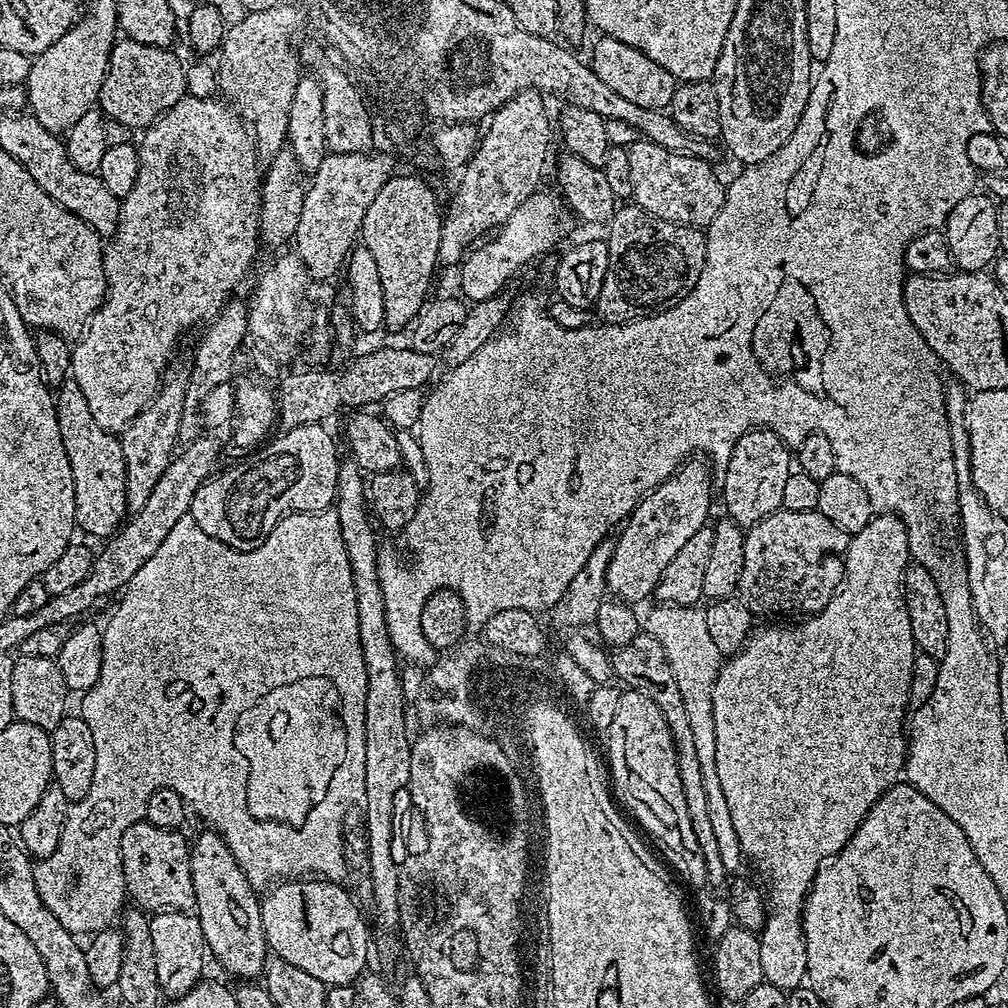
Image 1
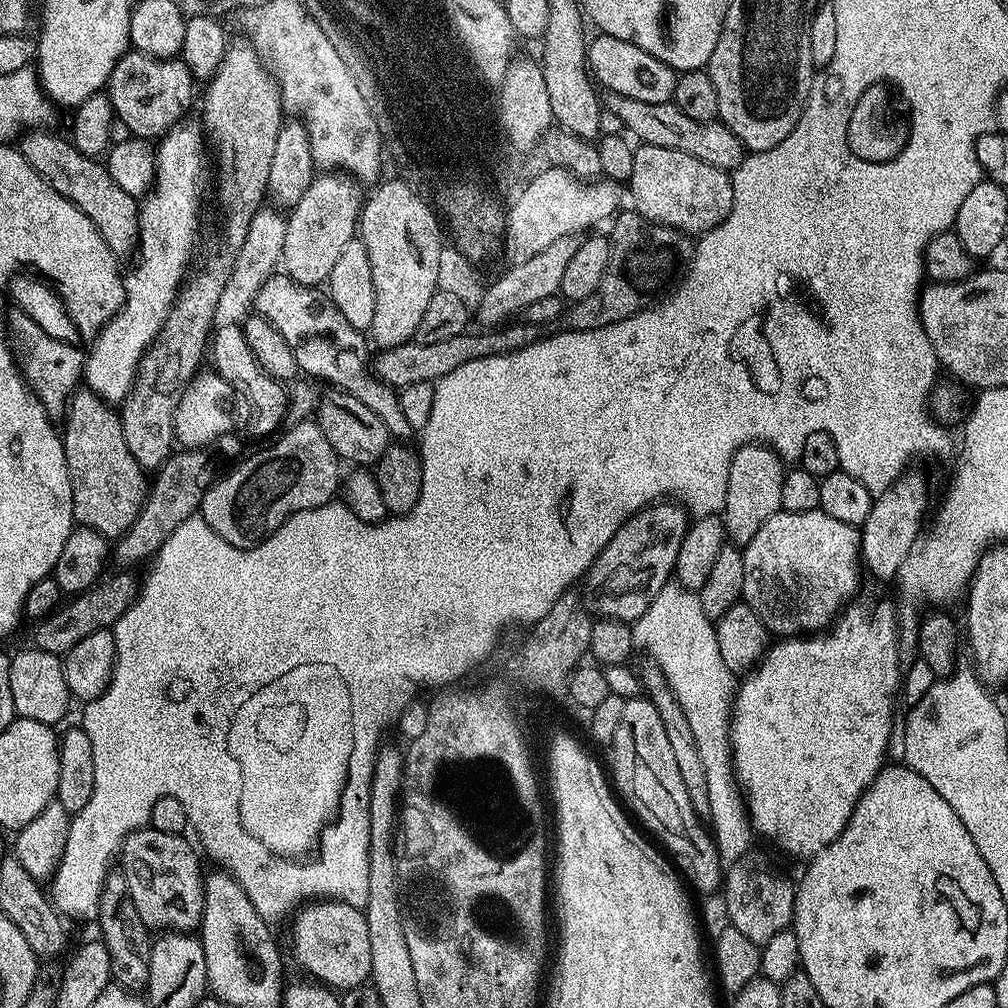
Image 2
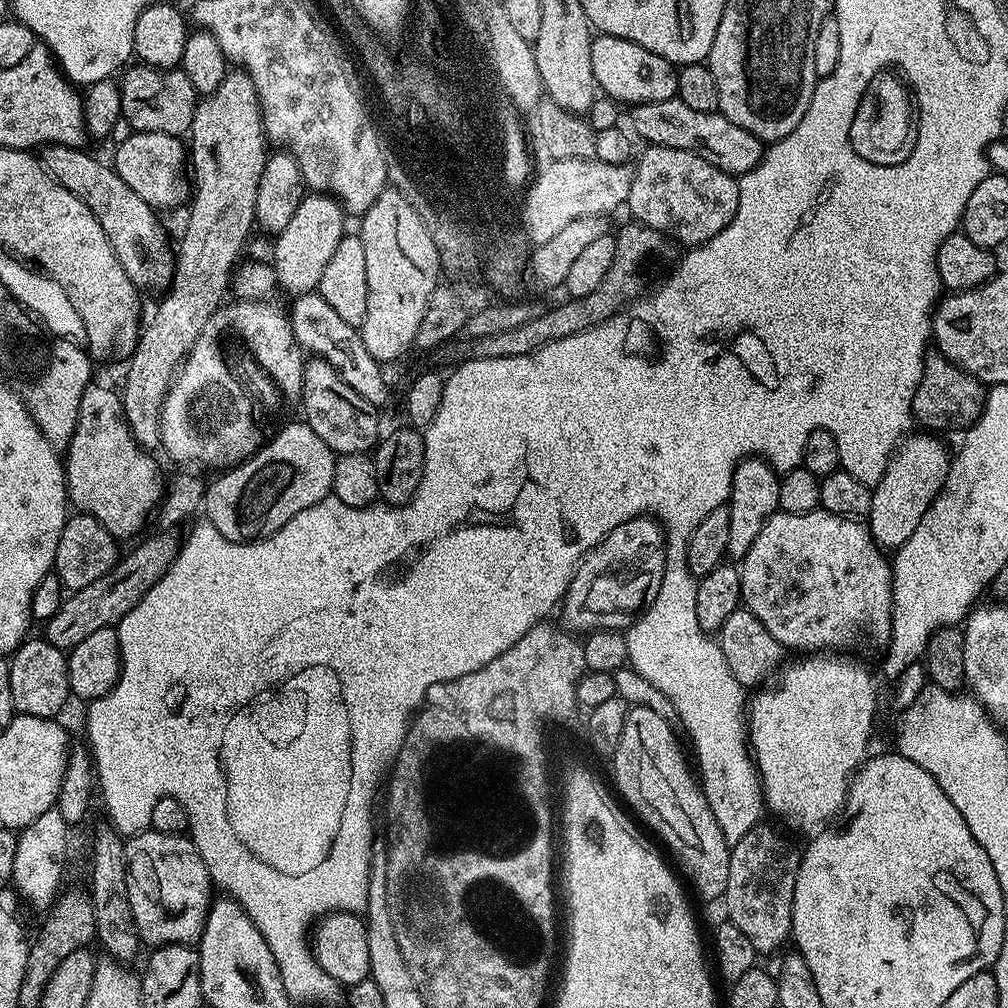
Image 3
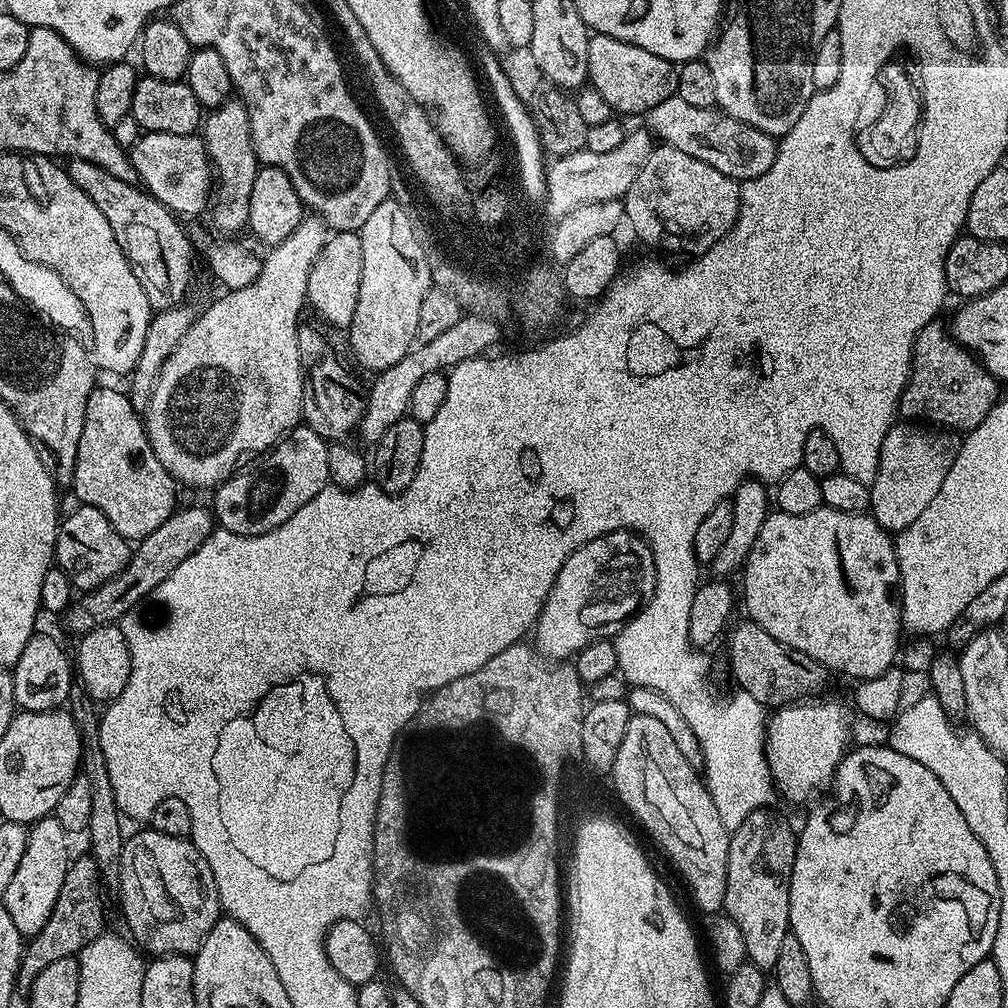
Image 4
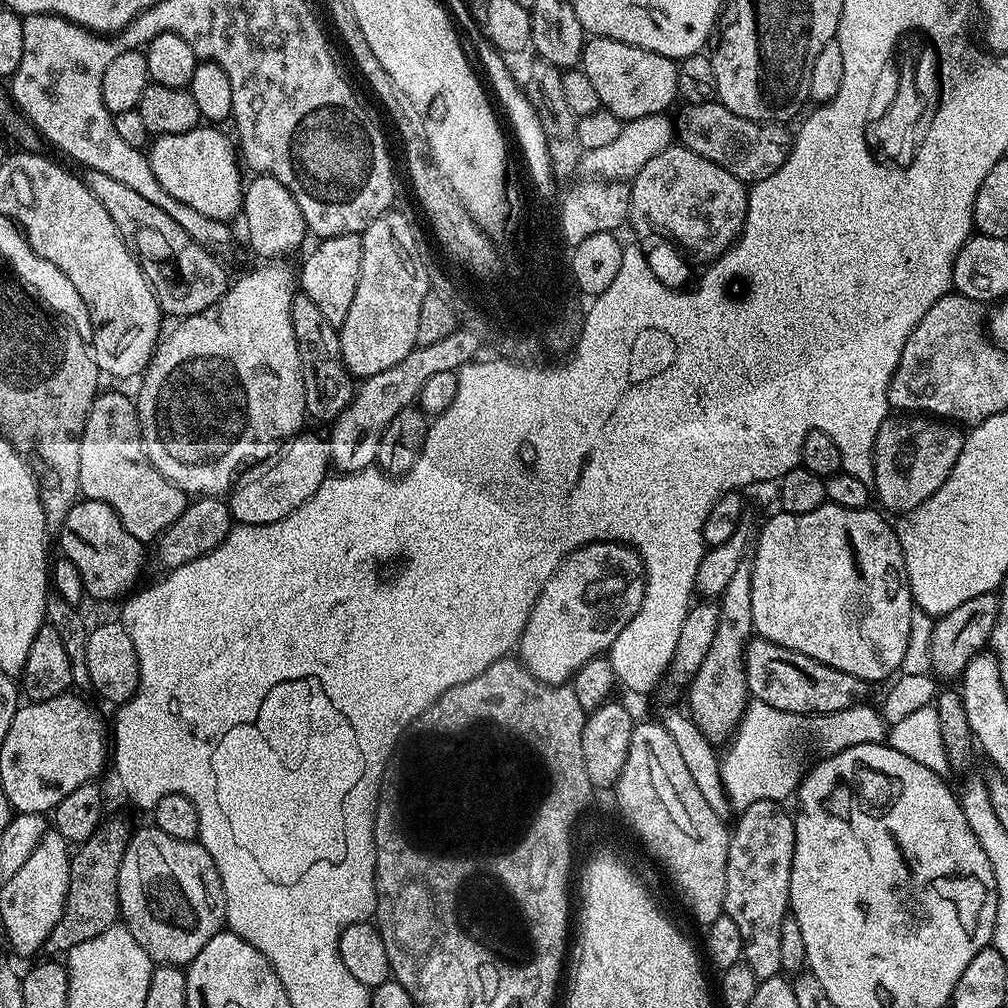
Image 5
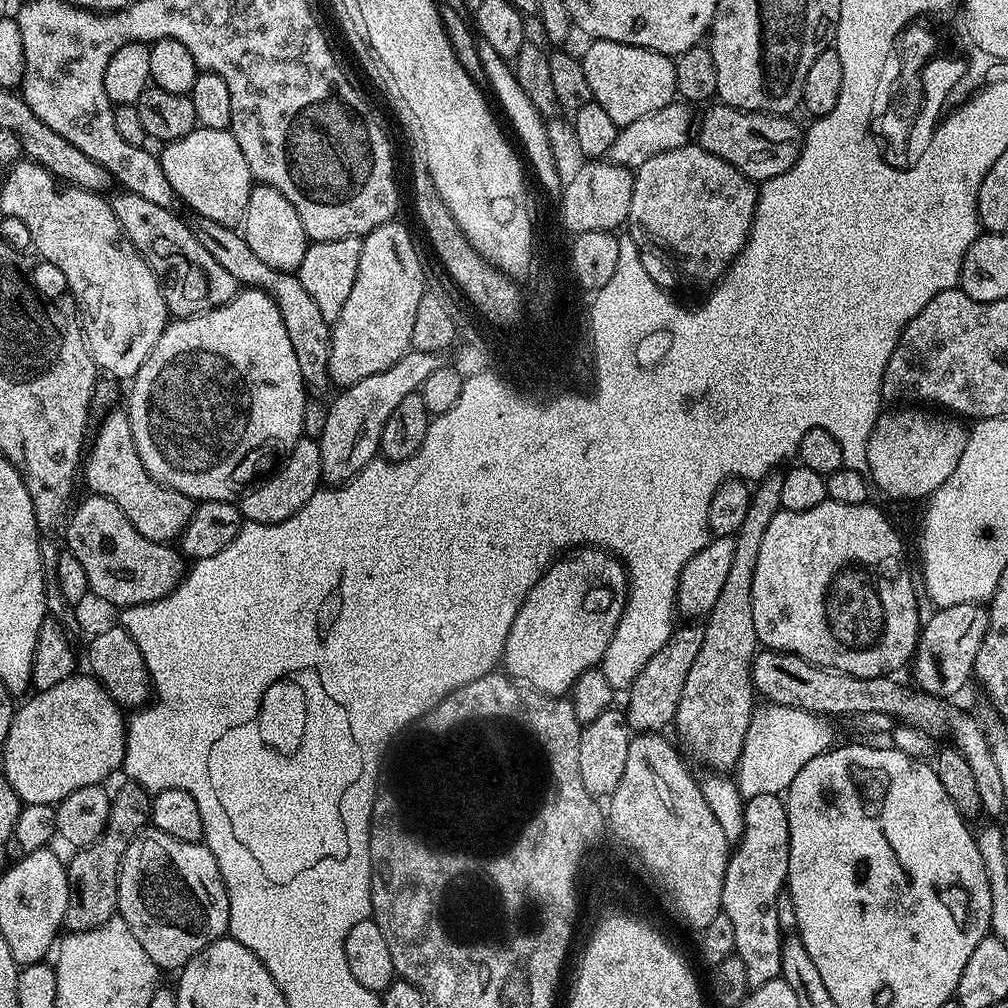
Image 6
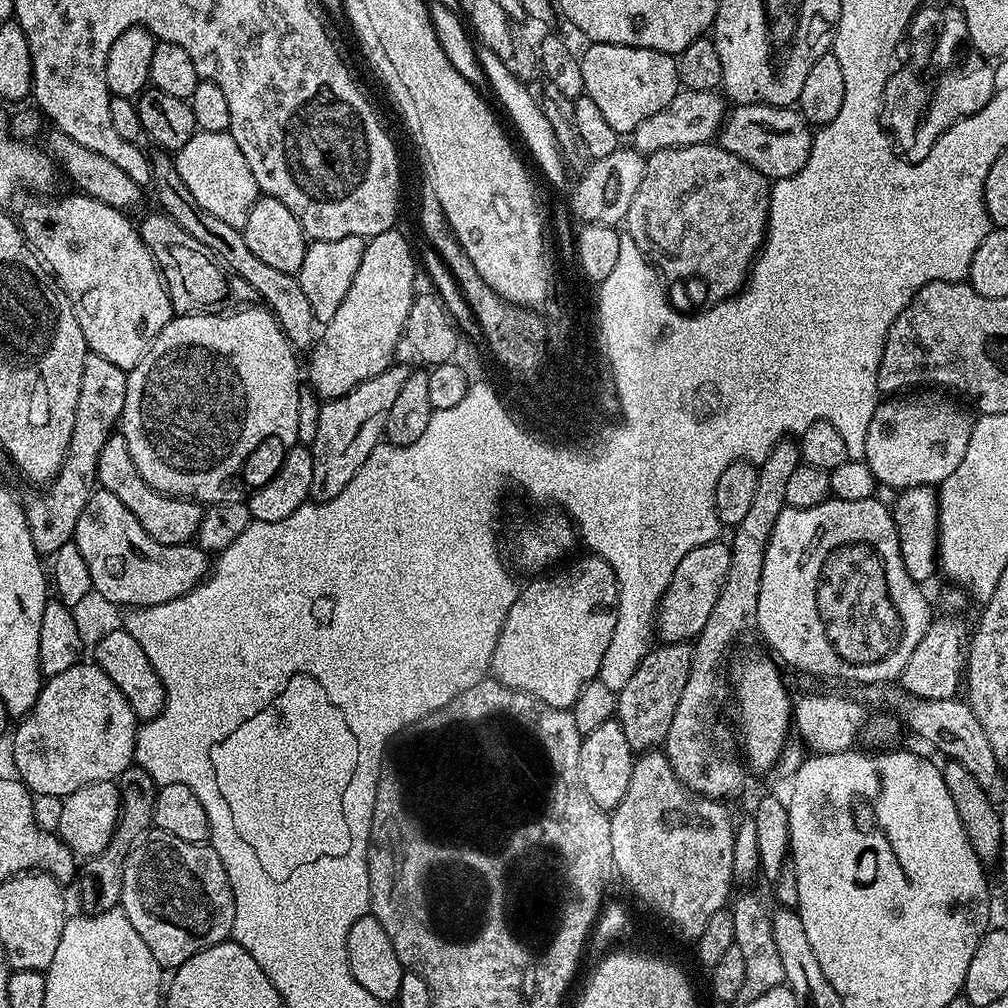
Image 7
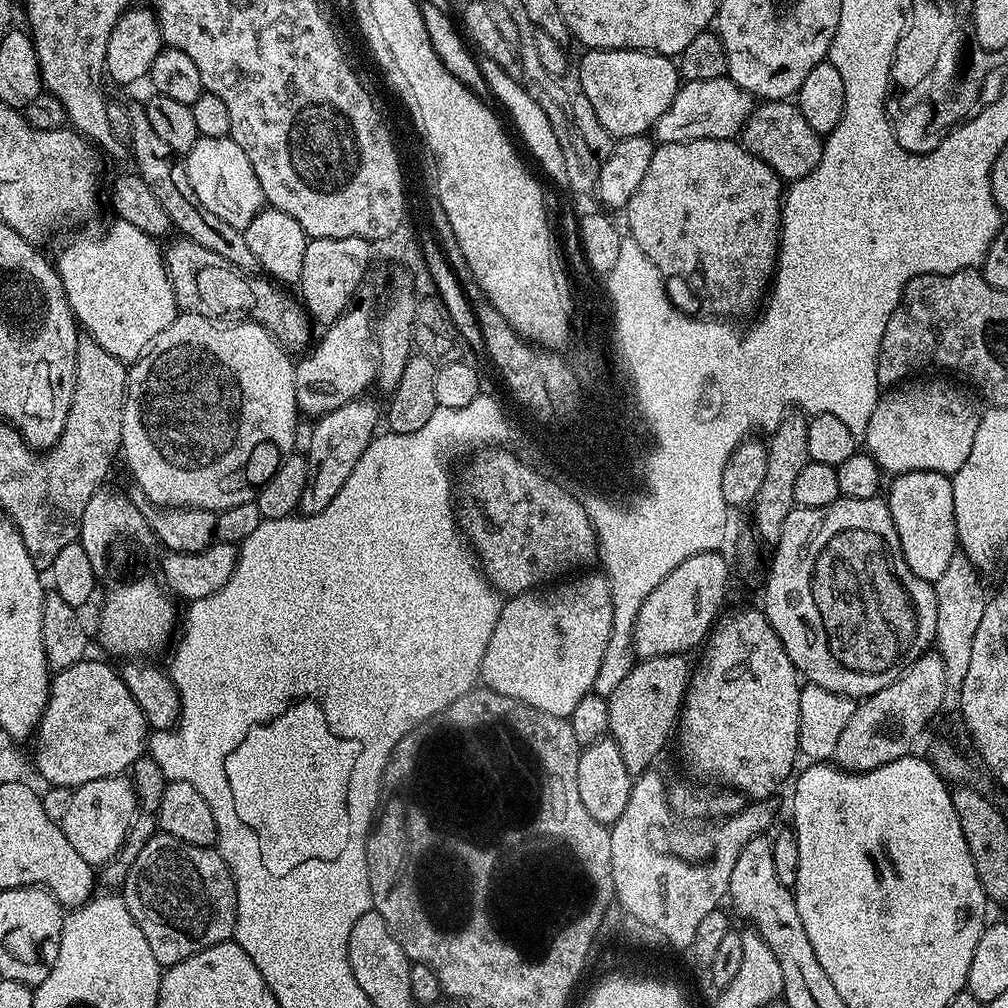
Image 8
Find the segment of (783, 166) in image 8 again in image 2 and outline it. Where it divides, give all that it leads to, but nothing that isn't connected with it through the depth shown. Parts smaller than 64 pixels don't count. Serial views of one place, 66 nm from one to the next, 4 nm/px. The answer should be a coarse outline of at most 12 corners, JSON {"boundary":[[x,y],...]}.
{"boundary":[[605,91],[602,104],[640,144],[682,150],[725,170],[744,143],[674,102]]}

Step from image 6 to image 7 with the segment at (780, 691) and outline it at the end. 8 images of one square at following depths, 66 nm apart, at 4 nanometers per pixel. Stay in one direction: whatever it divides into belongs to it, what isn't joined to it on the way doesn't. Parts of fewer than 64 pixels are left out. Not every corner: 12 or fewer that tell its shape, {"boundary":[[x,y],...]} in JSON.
{"boundary":[[865,684],[864,706],[891,704],[906,728],[992,794],[1002,765],[963,699],[920,699]]}

